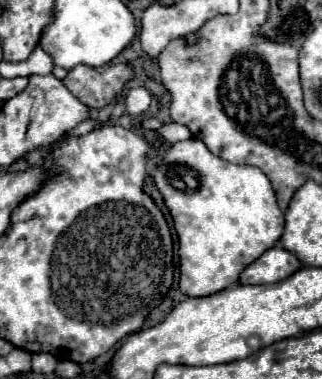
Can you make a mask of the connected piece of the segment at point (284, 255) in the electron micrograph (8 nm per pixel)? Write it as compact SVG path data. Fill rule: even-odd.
M283 246L269 248L257 262L245 268L239 282L241 284L273 284L289 278L301 268L295 254L287 252Z

